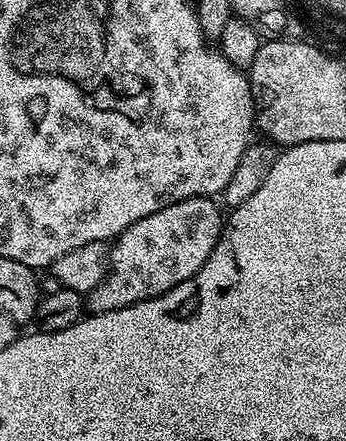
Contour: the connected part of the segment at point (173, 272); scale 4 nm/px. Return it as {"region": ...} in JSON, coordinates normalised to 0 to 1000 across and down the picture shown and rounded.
{"region":[[[546,449],[509,463],[486,463],[486,472],[462,472],[462,481],[439,481],[439,490],[416,490],[416,499],[393,499],[355,531],[327,542],[312,567],[312,610],[306,630],[254,671],[257,710],[324,707],[335,698],[370,698],[396,685],[483,667],[509,644],[543,635],[601,590],[601,580],[624,562],[630,537],[642,531],[647,485],[630,478],[618,449]]]}

